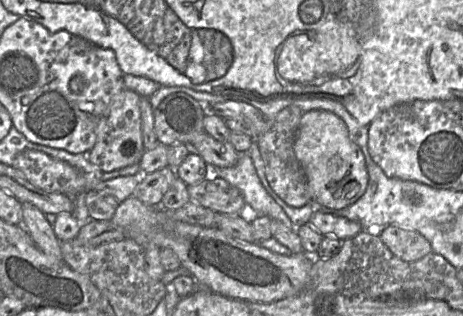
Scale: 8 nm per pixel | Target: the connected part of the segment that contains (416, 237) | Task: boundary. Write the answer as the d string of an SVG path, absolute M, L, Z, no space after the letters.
M388 225L379 230L379 236L396 257L406 262L417 261L433 252L430 242L413 230Z

